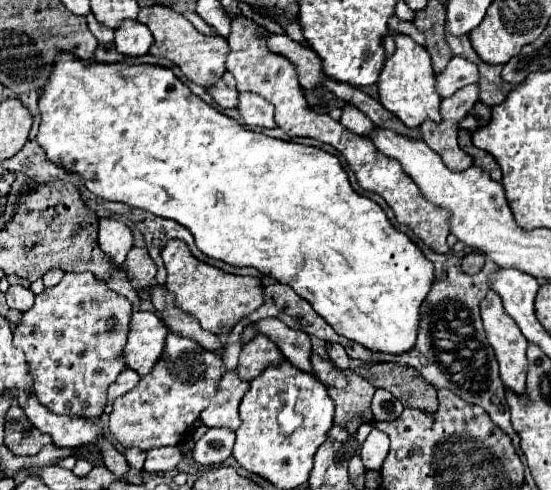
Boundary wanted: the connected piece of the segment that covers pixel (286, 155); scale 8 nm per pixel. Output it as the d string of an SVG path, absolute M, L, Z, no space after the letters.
M61 51L57 55L57 63L53 63L51 75L47 85L43 85L43 91L39 95L39 111L41 111L41 125L37 133L37 143L45 149L45 155L55 165L61 165L69 173L77 173L83 177L85 187L95 193L97 197L105 201L121 201L131 207L149 211L157 217L173 219L179 225L187 227L191 235L195 237L195 243L199 251L203 251L207 257L221 259L231 265L251 265L257 267L261 273L271 275L273 279L291 285L293 291L307 299L311 307L343 337L375 351L385 353L405 353L413 347L417 337L417 325L419 325L419 305L429 293L429 287L433 283L433 263L425 259L421 249L403 233L399 233L387 219L385 211L371 199L359 195L349 185L347 173L343 171L339 159L323 149L301 145L295 141L283 141L267 137L259 131L245 129L235 119L229 119L227 115L219 113L205 101L201 101L197 95L191 93L191 89L181 83L175 73L169 67L159 65L127 65L127 63L85 63L77 57L73 57L67 51Z

